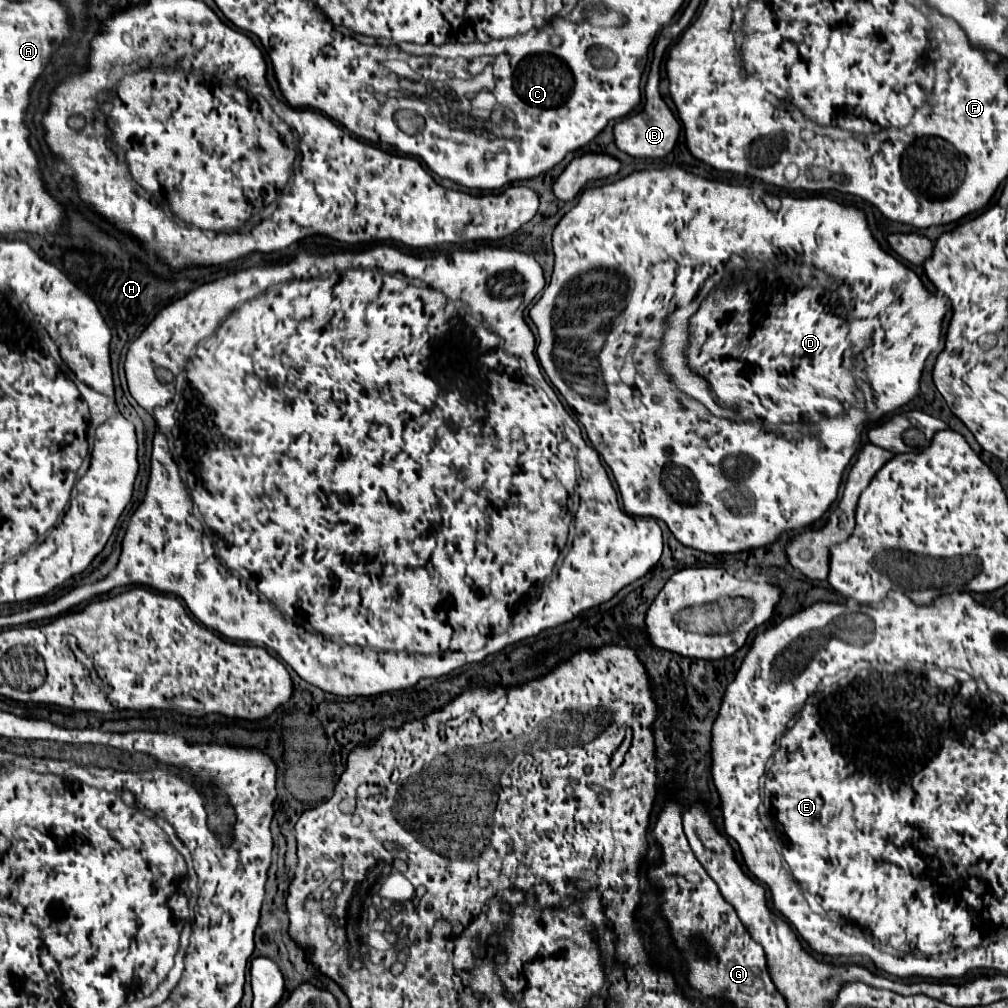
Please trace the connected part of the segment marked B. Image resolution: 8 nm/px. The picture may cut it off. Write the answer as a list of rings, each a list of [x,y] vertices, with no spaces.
[[[658,37],[654,47],[653,65],[651,65],[651,73],[647,79],[647,87],[645,87],[645,107],[637,117],[627,117],[623,121],[619,121],[615,125],[615,143],[621,151],[625,151],[631,157],[665,157],[667,153],[673,151],[677,139],[679,139],[679,131],[681,125],[675,119],[675,115],[671,113],[671,109],[667,107],[667,103],[663,101],[661,93],[659,93],[659,79],[661,79],[660,70],[661,63],[665,53],[669,47],[669,40],[664,37]]]

